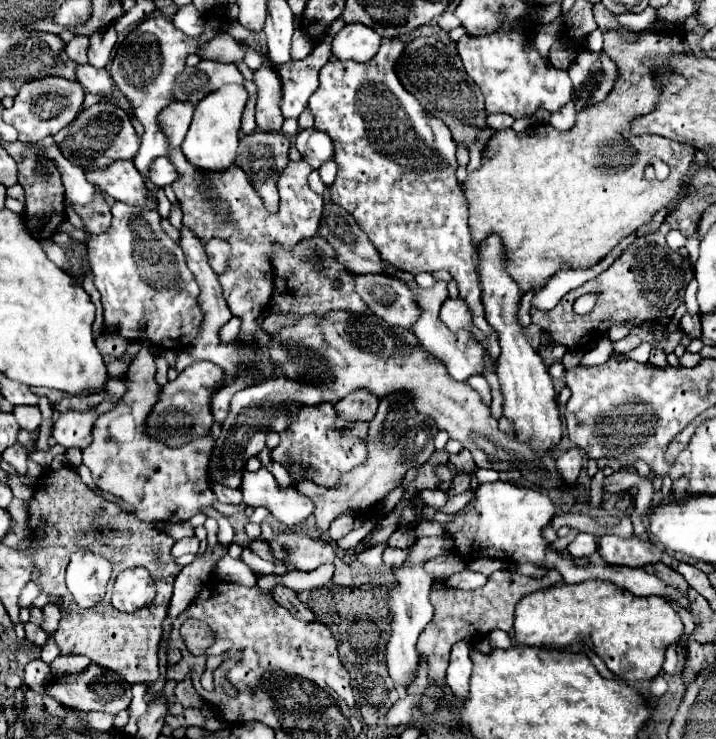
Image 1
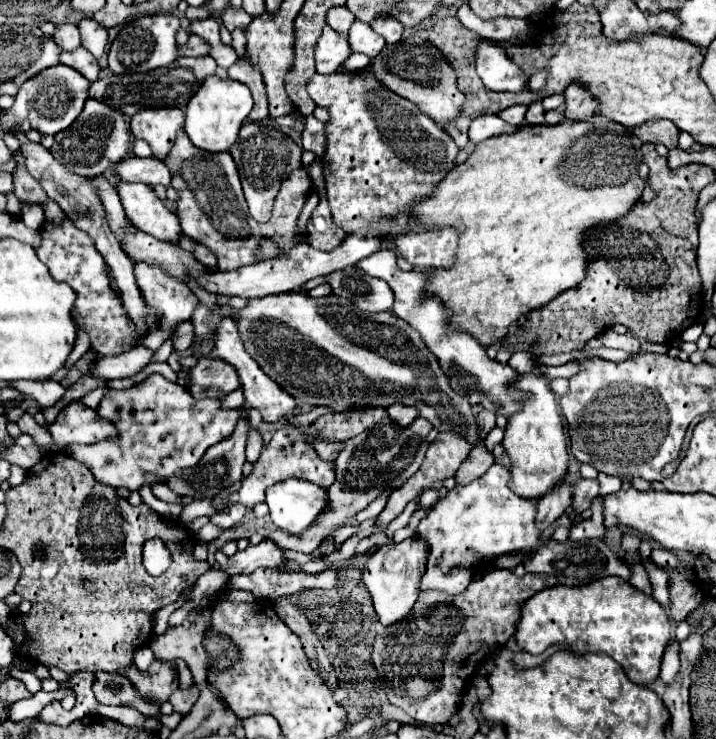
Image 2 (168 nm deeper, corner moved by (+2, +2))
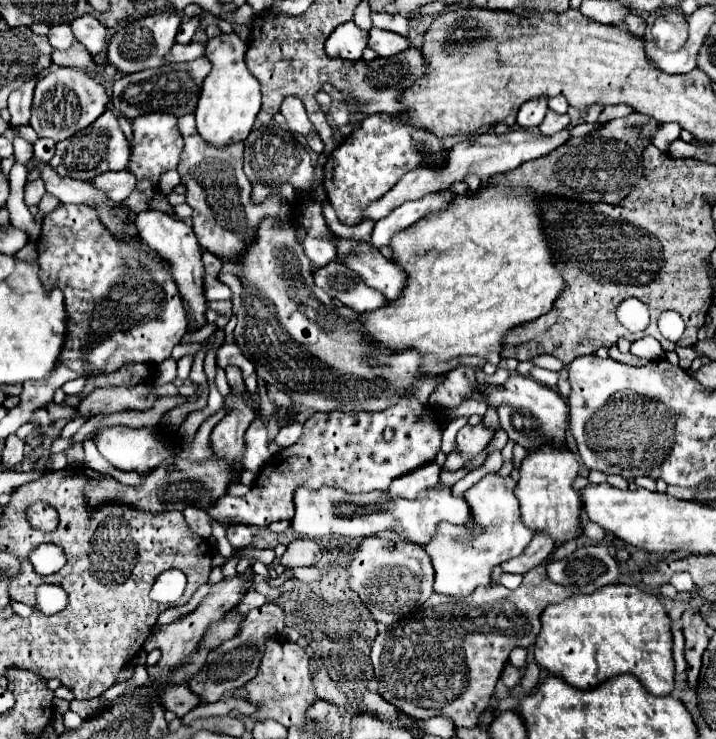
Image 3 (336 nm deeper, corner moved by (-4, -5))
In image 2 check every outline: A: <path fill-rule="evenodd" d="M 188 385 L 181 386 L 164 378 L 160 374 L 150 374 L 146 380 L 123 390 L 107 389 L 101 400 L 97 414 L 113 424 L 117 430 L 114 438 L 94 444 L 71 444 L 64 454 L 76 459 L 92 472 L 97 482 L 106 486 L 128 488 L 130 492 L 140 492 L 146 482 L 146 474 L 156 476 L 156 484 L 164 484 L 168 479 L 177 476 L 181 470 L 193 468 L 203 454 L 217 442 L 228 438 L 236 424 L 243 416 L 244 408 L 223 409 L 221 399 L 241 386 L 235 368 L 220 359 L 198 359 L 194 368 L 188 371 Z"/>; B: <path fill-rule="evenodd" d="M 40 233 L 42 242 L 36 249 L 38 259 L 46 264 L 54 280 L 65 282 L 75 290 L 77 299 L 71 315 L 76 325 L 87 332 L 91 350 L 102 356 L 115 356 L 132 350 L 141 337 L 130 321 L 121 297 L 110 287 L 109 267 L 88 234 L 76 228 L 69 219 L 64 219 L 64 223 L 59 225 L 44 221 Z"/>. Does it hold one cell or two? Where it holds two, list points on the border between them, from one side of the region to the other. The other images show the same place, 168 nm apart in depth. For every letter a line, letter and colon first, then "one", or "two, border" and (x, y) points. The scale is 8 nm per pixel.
A: two, border (187, 387), (186, 389), (194, 398), (207, 397), (219, 400)
B: one

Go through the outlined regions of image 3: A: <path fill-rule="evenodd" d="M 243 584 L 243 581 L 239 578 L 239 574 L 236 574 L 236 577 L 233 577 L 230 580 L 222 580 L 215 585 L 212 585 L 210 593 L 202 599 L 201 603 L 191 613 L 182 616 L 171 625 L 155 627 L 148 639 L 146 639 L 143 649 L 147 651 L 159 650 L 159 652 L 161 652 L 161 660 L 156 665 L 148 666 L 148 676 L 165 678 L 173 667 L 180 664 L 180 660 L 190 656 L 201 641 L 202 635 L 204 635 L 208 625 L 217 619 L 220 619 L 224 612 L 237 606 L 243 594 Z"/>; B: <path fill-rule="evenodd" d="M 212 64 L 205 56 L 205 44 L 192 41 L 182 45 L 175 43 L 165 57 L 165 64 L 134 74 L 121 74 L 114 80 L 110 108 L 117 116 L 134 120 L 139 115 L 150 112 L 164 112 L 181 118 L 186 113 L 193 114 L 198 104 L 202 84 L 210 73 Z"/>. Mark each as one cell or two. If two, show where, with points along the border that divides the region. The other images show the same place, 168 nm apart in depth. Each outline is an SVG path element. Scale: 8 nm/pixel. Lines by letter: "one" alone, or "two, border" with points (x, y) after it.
A: one
B: two, border (204, 56), (198, 56), (188, 61), (165, 63)

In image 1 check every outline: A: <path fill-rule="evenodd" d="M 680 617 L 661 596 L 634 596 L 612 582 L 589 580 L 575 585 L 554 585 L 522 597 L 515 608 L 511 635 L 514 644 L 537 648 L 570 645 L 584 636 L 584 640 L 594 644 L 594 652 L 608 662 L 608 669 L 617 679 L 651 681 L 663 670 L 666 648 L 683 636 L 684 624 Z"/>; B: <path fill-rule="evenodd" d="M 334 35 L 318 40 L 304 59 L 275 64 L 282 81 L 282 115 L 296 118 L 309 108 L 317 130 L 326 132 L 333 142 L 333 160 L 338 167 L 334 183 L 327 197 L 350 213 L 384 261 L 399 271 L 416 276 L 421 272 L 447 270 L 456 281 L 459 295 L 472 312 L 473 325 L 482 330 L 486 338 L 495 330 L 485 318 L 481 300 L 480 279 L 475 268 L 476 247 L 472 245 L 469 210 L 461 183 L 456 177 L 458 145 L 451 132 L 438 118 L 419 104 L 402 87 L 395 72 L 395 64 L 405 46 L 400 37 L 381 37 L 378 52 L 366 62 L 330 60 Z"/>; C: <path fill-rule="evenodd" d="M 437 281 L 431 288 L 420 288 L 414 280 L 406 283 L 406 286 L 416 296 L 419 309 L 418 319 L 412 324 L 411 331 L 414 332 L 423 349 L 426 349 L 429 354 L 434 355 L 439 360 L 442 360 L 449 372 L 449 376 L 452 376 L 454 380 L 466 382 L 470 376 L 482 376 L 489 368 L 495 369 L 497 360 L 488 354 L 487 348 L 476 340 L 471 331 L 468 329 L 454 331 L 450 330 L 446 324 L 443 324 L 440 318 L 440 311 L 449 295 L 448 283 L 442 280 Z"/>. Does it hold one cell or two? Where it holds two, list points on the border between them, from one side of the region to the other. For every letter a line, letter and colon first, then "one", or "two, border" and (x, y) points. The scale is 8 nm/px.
A: one
B: two, border (329, 59), (318, 73), (317, 88), (309, 96), (307, 107)
C: one

